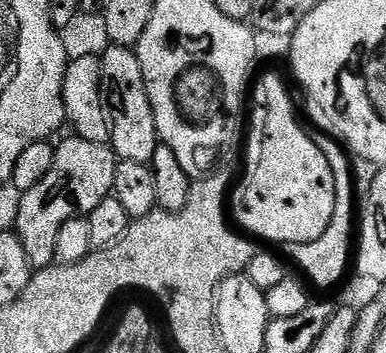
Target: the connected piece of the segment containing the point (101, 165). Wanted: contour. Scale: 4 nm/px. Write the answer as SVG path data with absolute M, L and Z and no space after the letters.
M69 136L64 143L56 146L54 164L50 172L34 188L23 191L20 207L16 210L16 235L26 248L33 267L43 268L55 263L54 244L58 231L66 220L87 216L112 194L114 172L118 159L111 145L94 144L85 138Z

